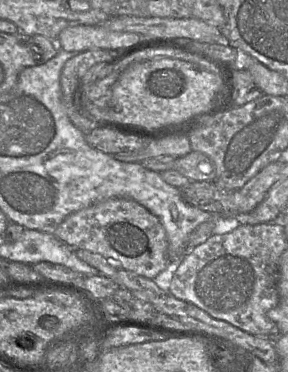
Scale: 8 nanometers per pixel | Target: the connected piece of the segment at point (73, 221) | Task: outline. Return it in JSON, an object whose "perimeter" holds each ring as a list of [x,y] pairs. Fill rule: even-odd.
{"perimeter":[[[112,198],[69,215],[54,235],[71,249],[102,255],[121,268],[155,279],[169,264],[169,243],[160,220],[134,200]]]}

